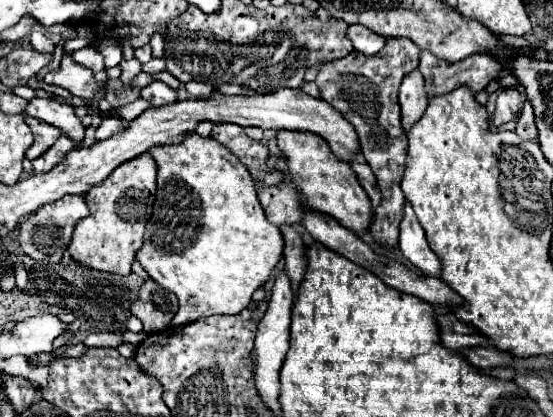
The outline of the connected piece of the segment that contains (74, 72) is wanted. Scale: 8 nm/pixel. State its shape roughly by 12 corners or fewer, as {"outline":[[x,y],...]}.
{"outline":[[69,55],[45,83],[91,101],[103,89],[95,73]]}

